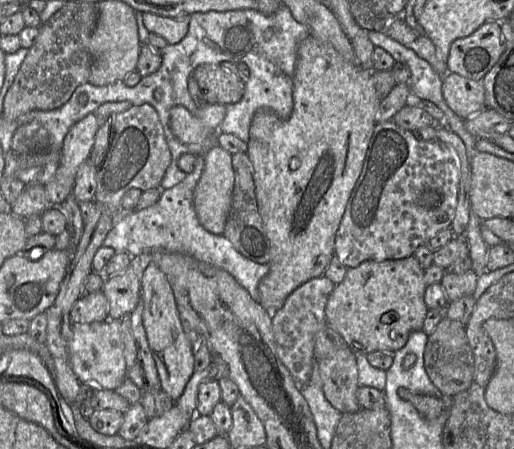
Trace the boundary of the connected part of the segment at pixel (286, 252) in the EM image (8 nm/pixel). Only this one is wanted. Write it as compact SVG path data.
M309 35L300 42L297 48L297 60L293 76L293 111L288 119L280 118L268 108L258 109L251 121L247 155L251 162L255 194L259 213L270 243L270 269L258 285L259 303L268 312L273 313L280 309L287 297L300 285L315 277L323 276L331 259L334 256L335 236L342 220L351 191L361 173L367 149L377 124L376 114L379 100L374 86L374 71L367 70L357 63L345 60L330 44Z

